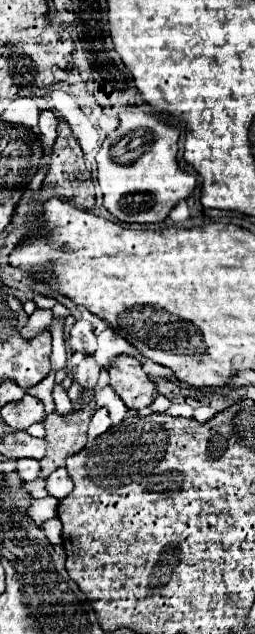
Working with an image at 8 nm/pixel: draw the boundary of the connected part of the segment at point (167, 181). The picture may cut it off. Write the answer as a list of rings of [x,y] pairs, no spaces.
[[[142,109],[120,113],[120,127],[106,137],[96,155],[98,183],[104,195],[104,207],[116,219],[142,225],[162,223],[168,217],[170,209],[194,191],[194,175],[188,175],[178,167],[178,139],[180,127],[168,125],[152,113],[146,113]]]

